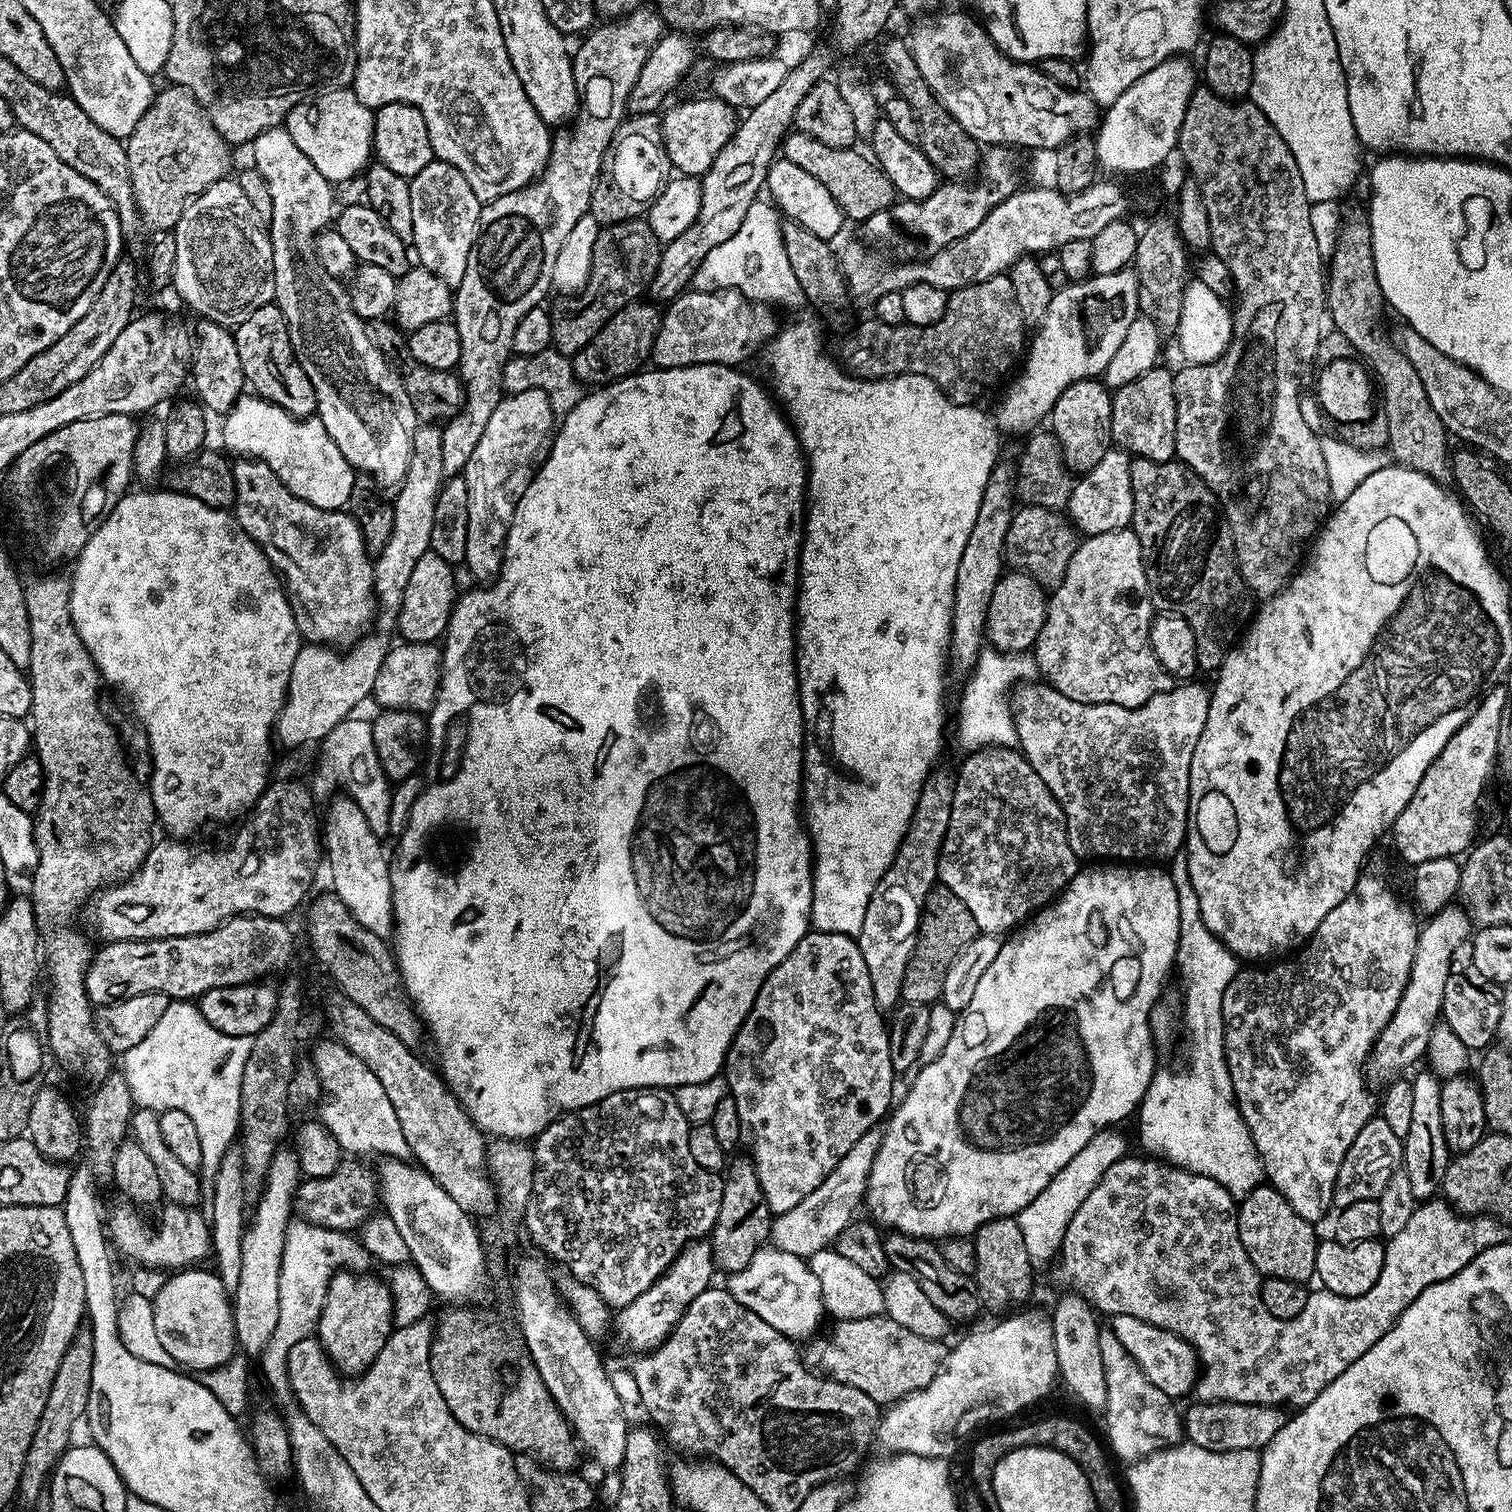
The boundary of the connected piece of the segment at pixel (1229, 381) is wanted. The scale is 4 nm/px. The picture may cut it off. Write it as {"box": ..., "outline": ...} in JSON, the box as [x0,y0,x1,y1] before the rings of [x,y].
{"box":[1173,86,1334,598],"outline":[[[1197,86],[1192,89],[1192,96],[1186,106],[1186,114],[1182,118],[1182,130],[1178,145],[1178,156],[1184,159],[1184,164],[1192,168],[1191,179],[1201,190],[1202,202],[1206,204],[1207,217],[1210,222],[1211,251],[1216,254],[1229,268],[1232,275],[1232,287],[1235,289],[1234,311],[1232,313],[1232,343],[1217,360],[1209,364],[1183,365],[1184,369],[1173,375],[1174,398],[1176,399],[1176,454],[1181,464],[1186,465],[1210,490],[1220,502],[1224,517],[1232,527],[1232,544],[1236,547],[1236,567],[1246,582],[1248,591],[1256,598],[1267,598],[1282,591],[1292,579],[1302,563],[1306,545],[1320,531],[1325,520],[1330,515],[1334,501],[1331,494],[1330,478],[1327,477],[1326,461],[1322,456],[1320,437],[1306,426],[1299,410],[1300,380],[1296,371],[1300,368],[1300,360],[1311,361],[1320,344],[1322,329],[1320,315],[1326,312],[1326,260],[1318,250],[1318,242],[1314,242],[1314,226],[1310,226],[1310,210],[1312,205],[1306,198],[1306,186],[1302,186],[1302,174],[1298,174],[1298,162],[1294,162],[1294,154],[1290,154],[1290,146],[1274,130],[1270,118],[1258,110],[1251,99],[1227,100],[1207,86]]]}

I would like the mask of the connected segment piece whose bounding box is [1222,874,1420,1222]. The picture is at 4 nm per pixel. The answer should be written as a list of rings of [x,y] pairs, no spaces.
[[[1361,874],[1361,875],[1360,875],[1360,877],[1359,877],[1359,878],[1357,878],[1357,879],[1356,879],[1356,885],[1355,885],[1355,886],[1354,886],[1354,890],[1353,890],[1353,891],[1352,891],[1352,892],[1351,892],[1351,893],[1350,893],[1350,895],[1348,895],[1348,896],[1347,896],[1347,897],[1346,897],[1346,898],[1342,898],[1342,902],[1338,902],[1338,906],[1334,906],[1334,910],[1330,910],[1330,914],[1326,914],[1326,918],[1322,918],[1322,922],[1321,922],[1321,923],[1320,923],[1320,925],[1319,925],[1319,926],[1318,926],[1318,930],[1317,930],[1317,931],[1316,931],[1316,933],[1315,933],[1315,934],[1313,934],[1313,936],[1311,936],[1311,938],[1309,938],[1309,940],[1308,940],[1308,941],[1307,941],[1307,942],[1306,942],[1306,943],[1305,943],[1305,944],[1304,944],[1304,945],[1303,945],[1303,947],[1301,947],[1301,948],[1300,948],[1300,949],[1299,949],[1299,951],[1297,951],[1297,952],[1296,952],[1296,953],[1295,953],[1295,955],[1293,955],[1293,956],[1292,956],[1292,957],[1291,957],[1291,958],[1284,958],[1284,959],[1281,959],[1281,960],[1280,960],[1280,961],[1279,961],[1279,962],[1276,962],[1276,963],[1280,963],[1280,962],[1281,962],[1281,964],[1276,964],[1276,965],[1274,965],[1274,966],[1273,966],[1273,968],[1268,968],[1268,969],[1264,969],[1264,966],[1248,966],[1248,967],[1245,967],[1245,968],[1248,968],[1248,969],[1246,969],[1246,970],[1245,970],[1245,972],[1244,972],[1244,969],[1243,969],[1243,970],[1240,970],[1240,971],[1237,971],[1237,974],[1236,974],[1236,976],[1235,976],[1235,977],[1234,977],[1234,979],[1233,979],[1233,980],[1232,980],[1232,981],[1231,981],[1231,982],[1230,982],[1230,986],[1226,986],[1226,994],[1225,994],[1225,995],[1224,995],[1224,997],[1223,997],[1223,998],[1222,998],[1222,1014],[1223,1014],[1223,1015],[1224,1015],[1224,1053],[1225,1053],[1225,1054],[1226,1054],[1226,1058],[1227,1058],[1227,1059],[1228,1059],[1228,1073],[1229,1073],[1229,1074],[1230,1074],[1230,1078],[1231,1078],[1231,1079],[1232,1079],[1232,1089],[1233,1089],[1233,1090],[1234,1090],[1234,1094],[1235,1094],[1235,1095],[1236,1095],[1236,1105],[1237,1105],[1237,1106],[1238,1106],[1238,1110],[1239,1110],[1239,1111],[1240,1111],[1240,1113],[1241,1113],[1241,1114],[1242,1114],[1242,1118],[1243,1118],[1243,1119],[1244,1119],[1244,1121],[1245,1121],[1245,1122],[1246,1122],[1246,1126],[1247,1126],[1247,1127],[1248,1127],[1248,1133],[1249,1133],[1249,1134],[1250,1134],[1250,1135],[1252,1135],[1252,1141],[1253,1141],[1253,1142],[1255,1142],[1255,1144],[1256,1144],[1256,1152],[1257,1152],[1257,1153],[1258,1153],[1258,1155],[1259,1155],[1259,1156],[1260,1156],[1260,1163],[1261,1163],[1261,1164],[1263,1164],[1263,1165],[1264,1165],[1264,1171],[1265,1171],[1265,1173],[1266,1173],[1266,1180],[1267,1180],[1267,1183],[1268,1183],[1268,1184],[1269,1184],[1269,1185],[1272,1185],[1272,1186],[1274,1186],[1274,1187],[1276,1187],[1276,1189],[1278,1189],[1278,1191],[1280,1191],[1280,1193],[1282,1193],[1282,1194],[1283,1194],[1283,1195],[1284,1195],[1284,1196],[1285,1196],[1285,1197],[1286,1197],[1286,1199],[1288,1199],[1288,1201],[1289,1201],[1289,1202],[1290,1202],[1290,1206],[1294,1206],[1294,1210],[1295,1210],[1295,1211],[1296,1211],[1296,1213],[1298,1213],[1298,1214],[1299,1214],[1299,1215],[1300,1215],[1300,1216],[1301,1216],[1301,1217],[1302,1217],[1302,1218],[1306,1218],[1306,1219],[1307,1219],[1307,1220],[1311,1220],[1311,1221],[1313,1221],[1313,1222],[1319,1222],[1319,1220],[1320,1220],[1320,1219],[1322,1219],[1322,1218],[1323,1218],[1323,1216],[1324,1216],[1324,1215],[1326,1215],[1326,1214],[1327,1214],[1327,1212],[1328,1212],[1328,1208],[1329,1208],[1329,1209],[1331,1209],[1331,1208],[1332,1208],[1332,1207],[1333,1207],[1333,1202],[1332,1202],[1332,1195],[1333,1195],[1333,1194],[1334,1194],[1334,1182],[1335,1182],[1335,1181],[1336,1181],[1336,1179],[1337,1179],[1337,1178],[1338,1178],[1338,1166],[1342,1166],[1342,1158],[1346,1158],[1346,1150],[1347,1150],[1347,1149],[1348,1149],[1348,1148],[1349,1148],[1349,1147],[1350,1147],[1350,1146],[1351,1146],[1351,1144],[1352,1144],[1352,1143],[1353,1143],[1353,1142],[1354,1142],[1354,1138],[1358,1138],[1358,1130],[1362,1130],[1362,1126],[1366,1126],[1366,1122],[1370,1122],[1370,1121],[1371,1121],[1371,1120],[1372,1120],[1372,1119],[1373,1119],[1373,1118],[1374,1118],[1374,1117],[1375,1117],[1375,1116],[1376,1116],[1376,1115],[1377,1115],[1377,1112],[1378,1112],[1378,1100],[1377,1100],[1377,1097],[1375,1097],[1375,1098],[1374,1098],[1374,1097],[1372,1097],[1372,1092],[1371,1092],[1371,1090],[1372,1090],[1372,1091],[1373,1091],[1373,1089],[1372,1089],[1372,1088],[1371,1088],[1371,1087],[1369,1087],[1369,1085],[1368,1085],[1368,1084],[1367,1084],[1367,1083],[1366,1083],[1366,1065],[1367,1065],[1367,1063],[1368,1063],[1368,1056],[1369,1056],[1369,1055],[1370,1055],[1370,1053],[1371,1053],[1371,1052],[1372,1052],[1372,1048],[1373,1048],[1373,1046],[1374,1046],[1374,1045],[1375,1045],[1375,1044],[1376,1044],[1376,1039],[1378,1039],[1378,1038],[1379,1038],[1379,1037],[1380,1037],[1380,1032],[1381,1032],[1381,1031],[1382,1031],[1382,1030],[1383,1030],[1383,1029],[1384,1029],[1384,1028],[1385,1028],[1385,1026],[1386,1026],[1386,1025],[1388,1025],[1388,1023],[1389,1023],[1389,1022],[1390,1022],[1390,1018],[1391,1018],[1391,1017],[1392,1017],[1392,1015],[1393,1015],[1393,1014],[1394,1014],[1394,1010],[1398,1010],[1398,1002],[1399,1002],[1399,1001],[1400,1001],[1400,999],[1401,999],[1401,998],[1402,998],[1402,994],[1403,994],[1403,993],[1404,993],[1404,991],[1405,991],[1405,990],[1406,990],[1406,986],[1407,986],[1407,985],[1408,985],[1408,979],[1409,979],[1409,978],[1410,978],[1410,970],[1411,970],[1411,969],[1412,969],[1412,967],[1413,967],[1413,966],[1414,966],[1414,956],[1415,956],[1415,954],[1416,954],[1416,943],[1417,943],[1417,942],[1418,942],[1418,938],[1419,938],[1419,937],[1420,937],[1420,928],[1419,928],[1419,927],[1418,927],[1418,923],[1417,923],[1417,924],[1416,924],[1416,916],[1415,916],[1415,914],[1414,914],[1414,913],[1412,913],[1412,912],[1411,912],[1411,910],[1410,910],[1410,909],[1408,909],[1408,908],[1407,908],[1407,906],[1406,906],[1406,905],[1404,905],[1404,904],[1403,904],[1403,902],[1402,902],[1402,901],[1400,901],[1400,900],[1399,900],[1399,898],[1398,898],[1398,897],[1396,897],[1396,892],[1395,892],[1395,890],[1394,890],[1394,889],[1392,889],[1392,888],[1391,888],[1391,886],[1390,886],[1390,885],[1388,885],[1388,884],[1387,884],[1387,882],[1386,882],[1386,881],[1384,881],[1384,880],[1383,880],[1383,878],[1382,878],[1382,877],[1380,877],[1380,876],[1368,876],[1368,874]]]

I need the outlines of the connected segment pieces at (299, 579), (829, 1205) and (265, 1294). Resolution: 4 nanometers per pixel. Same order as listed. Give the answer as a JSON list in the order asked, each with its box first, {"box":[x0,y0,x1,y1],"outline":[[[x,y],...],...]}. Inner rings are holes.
[{"box":[232,458,378,646],"outline":[[[251,458],[237,459],[232,465],[235,478],[234,519],[244,533],[266,554],[276,569],[288,595],[301,637],[314,644],[351,646],[373,627],[378,612],[372,590],[373,557],[369,556],[362,530],[351,514],[344,510],[331,512],[311,506],[294,495],[270,466]]]},{"box":[771,1127,884,1258],"outline":[[[879,1127],[862,1134],[862,1138],[858,1138],[858,1142],[854,1142],[854,1146],[846,1150],[846,1158],[842,1158],[838,1166],[830,1170],[830,1174],[822,1182],[822,1186],[814,1190],[814,1194],[806,1194],[806,1198],[802,1198],[802,1202],[798,1202],[794,1210],[781,1212],[773,1219],[771,1243],[783,1252],[805,1258],[811,1258],[815,1252],[835,1245],[838,1234],[842,1234],[847,1224],[853,1223],[857,1215],[856,1207],[861,1207],[870,1178],[870,1166],[874,1166],[874,1158],[883,1137],[884,1133]]]},{"box":[231,1147,302,1357],"outline":[[[281,1147],[270,1162],[264,1190],[255,1202],[256,1213],[251,1213],[250,1223],[242,1238],[242,1275],[238,1277],[238,1290],[231,1293],[232,1317],[236,1331],[236,1343],[245,1357],[259,1357],[271,1335],[277,1329],[279,1316],[279,1274],[283,1264],[288,1225],[294,1216],[296,1188],[302,1173],[291,1147]]]}]

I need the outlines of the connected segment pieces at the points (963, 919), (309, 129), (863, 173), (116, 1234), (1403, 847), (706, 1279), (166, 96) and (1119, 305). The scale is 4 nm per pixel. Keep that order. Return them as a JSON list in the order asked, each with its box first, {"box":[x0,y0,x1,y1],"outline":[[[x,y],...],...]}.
[{"box":[900,886,981,1006],"outline":[[[937,886],[928,891],[924,908],[920,912],[916,945],[906,966],[906,978],[902,978],[900,994],[903,1003],[929,1006],[937,1003],[944,995],[944,983],[950,966],[954,966],[960,951],[978,935],[981,935],[981,931],[978,922],[974,922],[974,914],[970,914],[966,902],[962,902],[954,890]]]},{"box":[286,87,376,186],"outline":[[[351,87],[333,88],[330,98],[322,98],[322,122],[312,122],[314,112],[289,112],[286,127],[290,138],[294,138],[298,150],[314,162],[318,174],[333,185],[339,186],[343,180],[352,180],[367,169],[374,156],[372,135],[376,117],[373,109],[358,102]]]},{"box":[782,130,898,222],"outline":[[[795,130],[789,131],[782,143],[783,159],[794,162],[794,166],[802,166],[806,174],[818,178],[818,182],[830,190],[830,198],[838,202],[849,221],[863,222],[874,214],[889,211],[897,203],[898,193],[880,165],[856,151],[855,147],[826,146],[826,142],[818,142],[818,138]]]},{"box":[106,1202,212,1270],"outline":[[[119,1202],[112,1208],[112,1213],[107,1213],[106,1216],[106,1232],[110,1237],[110,1244],[117,1253],[120,1252],[128,1260],[133,1260],[133,1265],[142,1268],[156,1268],[163,1270],[183,1270],[185,1268],[191,1268],[199,1265],[200,1260],[209,1259],[212,1252],[212,1230],[209,1221],[197,1210],[195,1207],[183,1208],[180,1204],[165,1203],[163,1207],[159,1209],[160,1221],[156,1224],[156,1232],[143,1220],[141,1213],[137,1211],[133,1205],[127,1202]]]},{"box":[1390,683,1509,866],"outline":[[[1503,683],[1484,693],[1480,709],[1452,735],[1442,754],[1438,754],[1426,774],[1422,774],[1414,798],[1410,798],[1402,814],[1398,814],[1390,837],[1396,843],[1397,854],[1409,866],[1430,862],[1430,858],[1456,858],[1473,847],[1477,839],[1476,815],[1480,812],[1480,799],[1484,796],[1488,775],[1498,768],[1499,722],[1509,697],[1509,689]]]},{"box":[610,1243,717,1354],"outline":[[[711,1243],[687,1244],[674,1258],[668,1271],[660,1275],[650,1290],[646,1290],[646,1294],[638,1294],[638,1298],[634,1298],[634,1302],[625,1308],[615,1309],[610,1320],[611,1335],[616,1335],[617,1342],[622,1347],[629,1348],[632,1354],[652,1351],[671,1334],[672,1327],[680,1321],[690,1302],[694,1302],[698,1294],[713,1287],[712,1275],[717,1275],[717,1272],[716,1261],[712,1259]]]},{"box":[124,86,232,233],"outline":[[[175,86],[162,87],[155,93],[152,104],[142,114],[141,120],[129,134],[124,144],[126,162],[130,166],[130,186],[133,190],[136,209],[140,216],[148,216],[148,224],[156,224],[155,233],[175,229],[178,218],[189,200],[202,194],[214,182],[225,179],[229,175],[228,167],[232,160],[228,157],[230,146],[214,130],[214,126],[204,116],[199,102],[185,88]]]},{"box":[994,270,1140,433],"outline":[[[1125,270],[1114,274],[1092,274],[1085,280],[1068,283],[1064,289],[1053,291],[1050,306],[1039,322],[1036,337],[1031,337],[1026,348],[1026,359],[1023,361],[1024,373],[1013,382],[1004,396],[1004,401],[994,411],[997,429],[1001,433],[1031,433],[1039,429],[1040,424],[1049,419],[1054,402],[1058,402],[1058,394],[1079,380],[1091,380],[1103,377],[1106,366],[1110,366],[1110,358],[1114,358],[1118,346],[1122,346],[1122,338],[1126,338],[1126,330],[1130,330],[1130,322],[1134,322],[1140,312],[1138,302],[1138,278],[1135,271]]]}]

